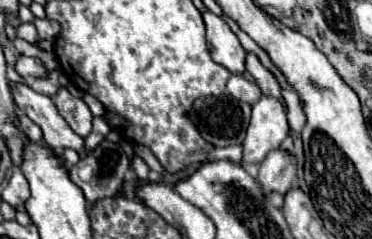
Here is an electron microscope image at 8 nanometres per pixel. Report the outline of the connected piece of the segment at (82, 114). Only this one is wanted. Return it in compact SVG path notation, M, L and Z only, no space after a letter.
M61 89L55 97L53 97L61 117L69 123L69 127L81 135L81 137L87 137L91 133L91 121L93 121L93 115L89 111L89 107L85 105L83 99L79 97L73 97L67 89Z

